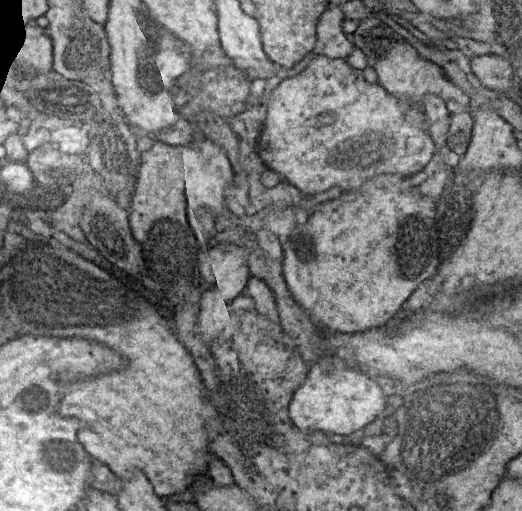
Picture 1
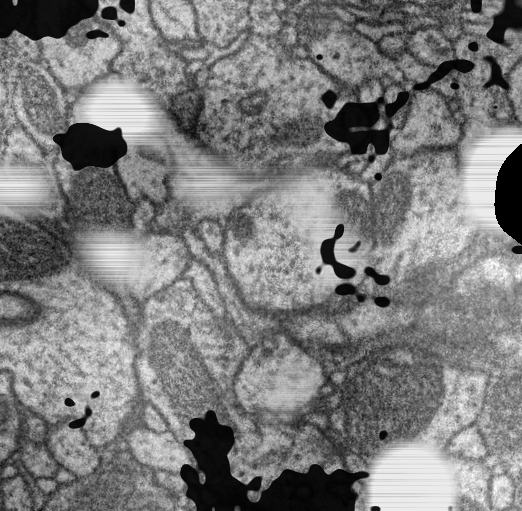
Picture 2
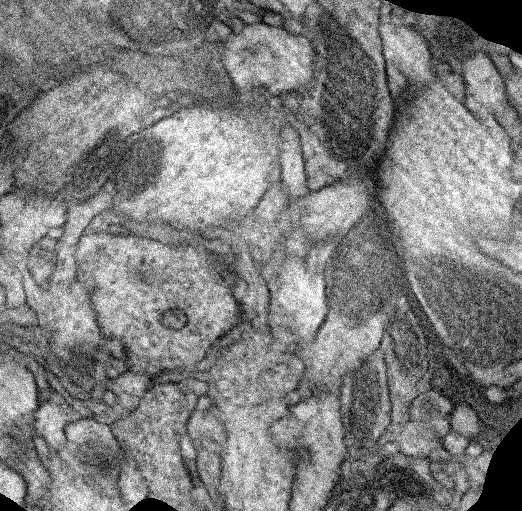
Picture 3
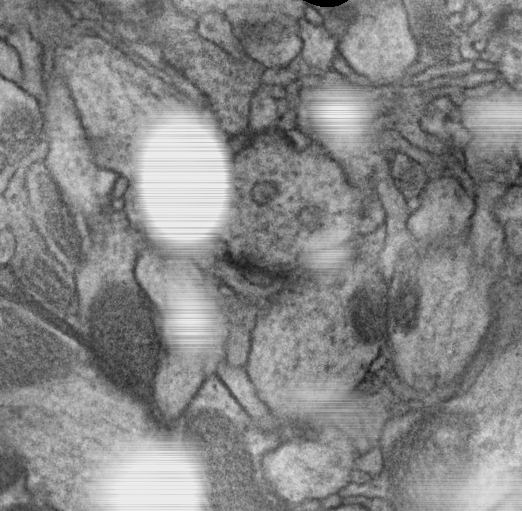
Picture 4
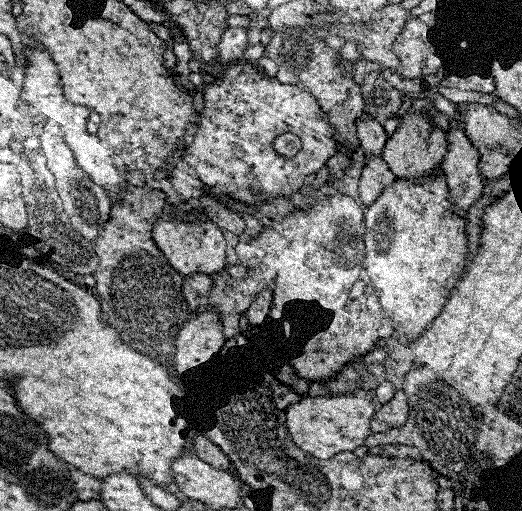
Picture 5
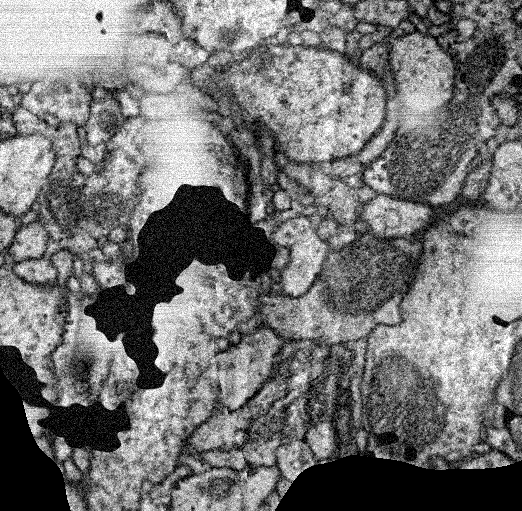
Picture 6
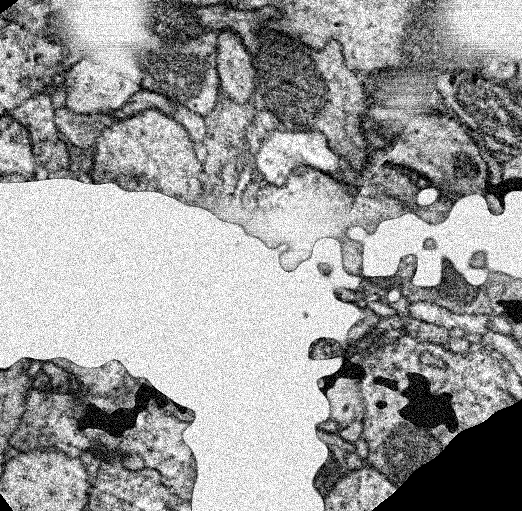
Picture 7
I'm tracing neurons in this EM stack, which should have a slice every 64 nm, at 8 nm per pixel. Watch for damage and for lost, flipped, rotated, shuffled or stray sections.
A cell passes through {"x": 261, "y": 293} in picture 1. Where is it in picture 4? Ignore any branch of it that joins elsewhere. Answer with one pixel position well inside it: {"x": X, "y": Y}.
{"x": 236, "y": 379}

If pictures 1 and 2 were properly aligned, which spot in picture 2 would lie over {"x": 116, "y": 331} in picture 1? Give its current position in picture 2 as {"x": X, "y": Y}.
{"x": 48, "y": 282}

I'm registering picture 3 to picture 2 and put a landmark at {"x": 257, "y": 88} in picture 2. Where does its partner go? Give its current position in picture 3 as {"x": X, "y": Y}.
{"x": 162, "y": 330}

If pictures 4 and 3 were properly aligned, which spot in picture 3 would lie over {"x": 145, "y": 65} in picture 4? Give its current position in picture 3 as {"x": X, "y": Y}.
{"x": 211, "y": 489}

